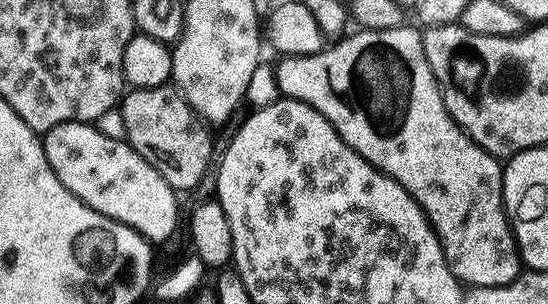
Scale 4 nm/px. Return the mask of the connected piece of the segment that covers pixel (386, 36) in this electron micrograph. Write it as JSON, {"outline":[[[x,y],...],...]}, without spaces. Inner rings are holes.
{"outline":[[[410,24],[395,30],[359,29],[358,34],[343,37],[321,54],[307,58],[283,57],[276,70],[281,97],[303,102],[320,112],[348,148],[396,180],[414,197],[438,233],[448,268],[452,268],[463,287],[505,288],[522,277],[524,263],[518,252],[518,241],[514,239],[514,227],[506,214],[503,163],[477,146],[448,112],[432,64],[428,64],[423,31],[418,30],[413,30]]]}

